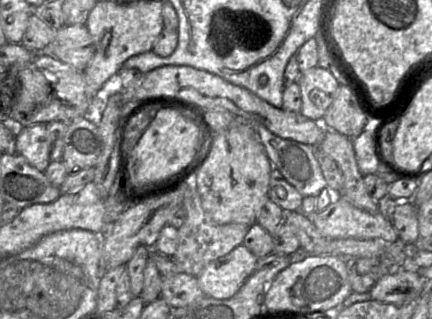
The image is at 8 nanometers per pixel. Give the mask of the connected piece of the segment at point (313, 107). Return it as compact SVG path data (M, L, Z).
M316 66L301 73L297 82L301 93L300 114L321 122L338 92L338 81L328 70Z

